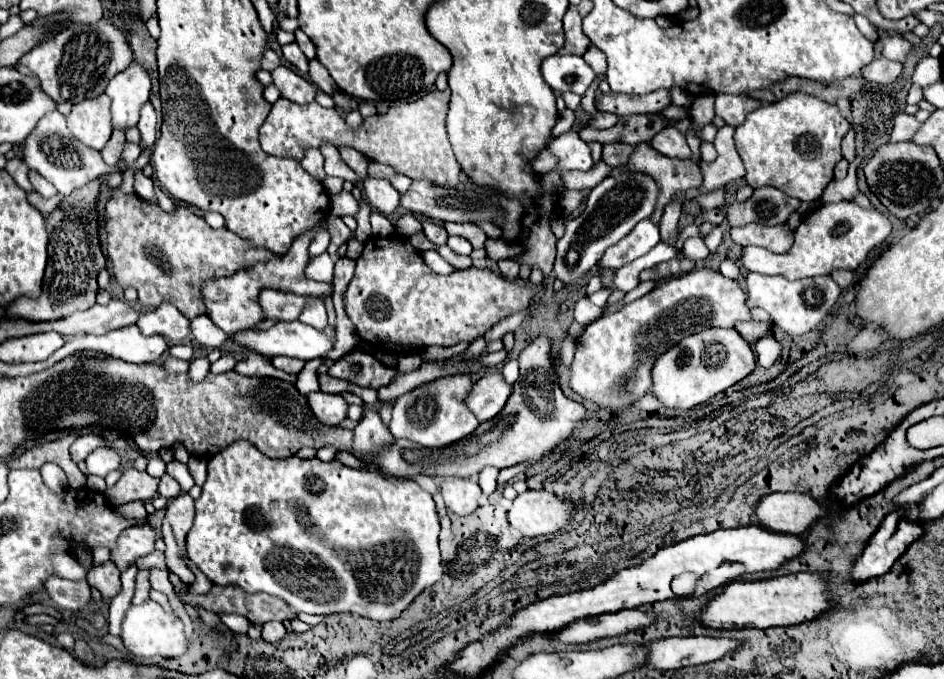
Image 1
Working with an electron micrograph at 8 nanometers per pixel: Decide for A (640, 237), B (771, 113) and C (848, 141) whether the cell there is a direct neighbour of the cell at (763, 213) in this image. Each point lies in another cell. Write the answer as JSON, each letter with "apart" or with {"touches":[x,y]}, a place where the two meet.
{"A":"apart","B":{"touches":[781,190]},"C":"apart"}

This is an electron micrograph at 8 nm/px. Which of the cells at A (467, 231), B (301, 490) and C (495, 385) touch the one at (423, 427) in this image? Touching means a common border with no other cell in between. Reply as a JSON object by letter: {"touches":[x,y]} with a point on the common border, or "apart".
{"A":"apart","B":{"touches":[390,432]},"C":{"touches":[468,408]}}

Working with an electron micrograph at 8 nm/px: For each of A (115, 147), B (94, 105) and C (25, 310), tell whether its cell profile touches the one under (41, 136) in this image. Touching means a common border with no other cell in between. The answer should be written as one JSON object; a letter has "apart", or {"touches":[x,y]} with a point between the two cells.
{"A":{"touches":[106,162]},"B":{"touches":[79,139]},"C":{"touches":[82,186]}}

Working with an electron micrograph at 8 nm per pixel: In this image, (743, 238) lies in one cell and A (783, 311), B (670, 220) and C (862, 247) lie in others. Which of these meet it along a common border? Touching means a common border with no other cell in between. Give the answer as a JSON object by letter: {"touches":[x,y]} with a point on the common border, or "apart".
{"A":"apart","B":"apart","C":{"touches":[773,251]}}

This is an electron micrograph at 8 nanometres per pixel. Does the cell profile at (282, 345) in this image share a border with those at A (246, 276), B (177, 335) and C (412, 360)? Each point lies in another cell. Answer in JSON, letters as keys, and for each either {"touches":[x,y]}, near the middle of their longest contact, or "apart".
{"A":{"touches":[243,329]},"B":"apart","C":"apart"}

